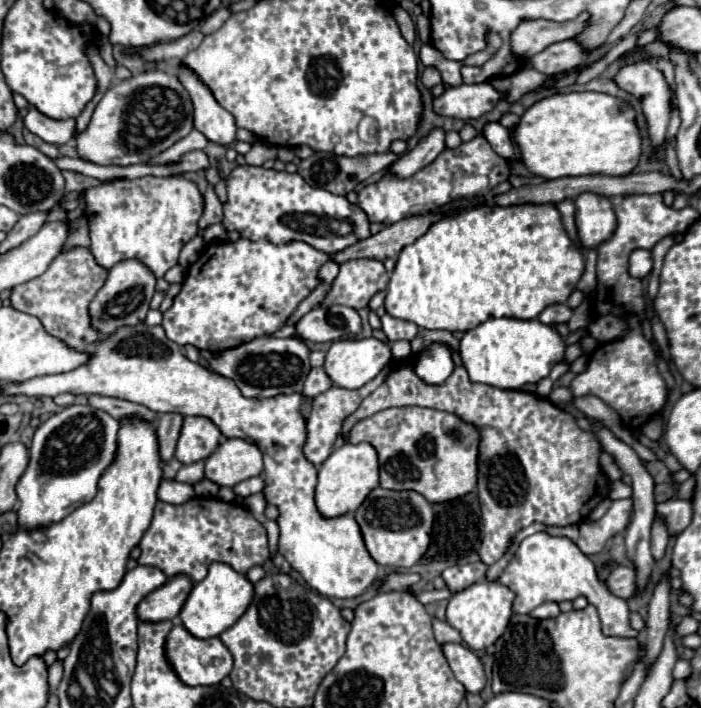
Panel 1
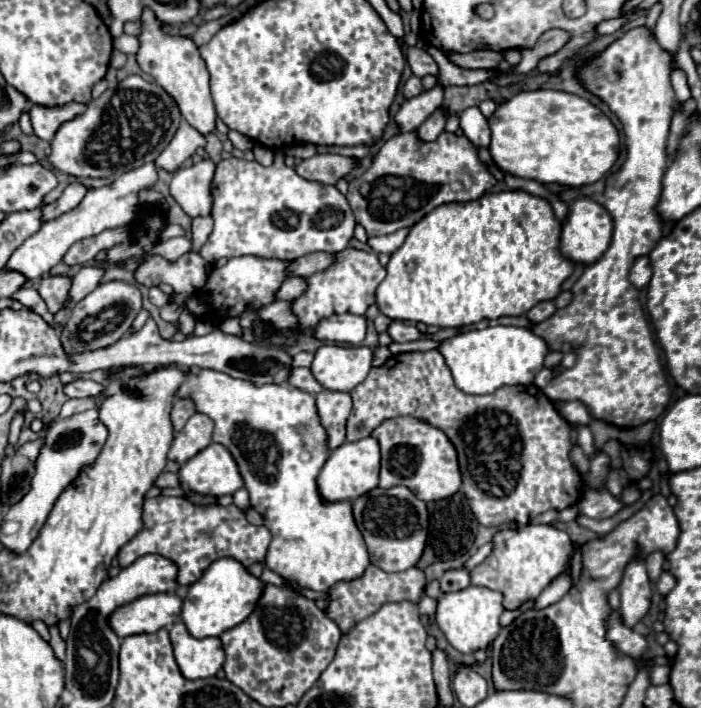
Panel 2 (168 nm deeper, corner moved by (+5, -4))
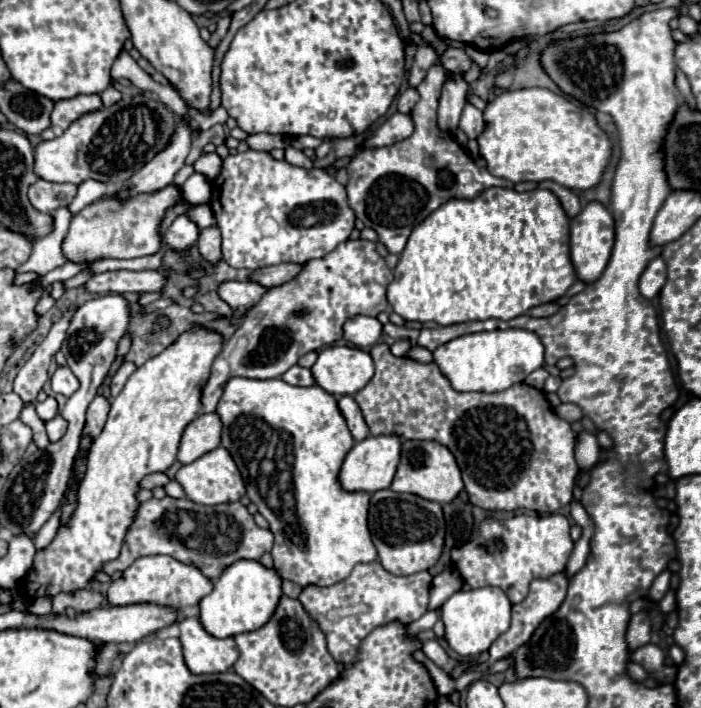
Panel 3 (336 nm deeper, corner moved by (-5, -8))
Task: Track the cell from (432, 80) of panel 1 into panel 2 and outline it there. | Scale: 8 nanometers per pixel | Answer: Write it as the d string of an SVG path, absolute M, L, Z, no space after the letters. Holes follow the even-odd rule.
M410 76L402 88L402 94L404 98L414 98L418 94L422 94L422 88L420 88L420 78L418 76Z

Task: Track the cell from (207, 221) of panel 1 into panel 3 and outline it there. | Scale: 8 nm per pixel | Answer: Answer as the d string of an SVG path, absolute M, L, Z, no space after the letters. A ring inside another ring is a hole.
M216 226L200 230L198 250L200 250L202 258L208 262L218 262L222 258L222 254L220 254L220 232Z

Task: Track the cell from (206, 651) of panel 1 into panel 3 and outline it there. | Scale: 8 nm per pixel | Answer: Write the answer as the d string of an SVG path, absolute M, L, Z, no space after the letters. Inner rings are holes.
M186 618L180 622L180 642L186 666L194 674L226 672L238 660L234 638L220 640L210 636L198 618Z

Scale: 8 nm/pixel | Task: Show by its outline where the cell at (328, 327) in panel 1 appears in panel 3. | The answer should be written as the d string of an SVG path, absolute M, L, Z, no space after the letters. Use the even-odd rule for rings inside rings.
M354 316L344 324L344 340L358 348L370 348L378 342L382 324L370 316Z

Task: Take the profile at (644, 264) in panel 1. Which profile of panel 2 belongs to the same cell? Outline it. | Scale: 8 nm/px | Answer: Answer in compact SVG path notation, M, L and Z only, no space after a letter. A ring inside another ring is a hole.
M640 256L634 266L630 268L630 282L636 286L636 288L642 288L650 282L652 278L652 266L650 266L650 258L648 256Z

